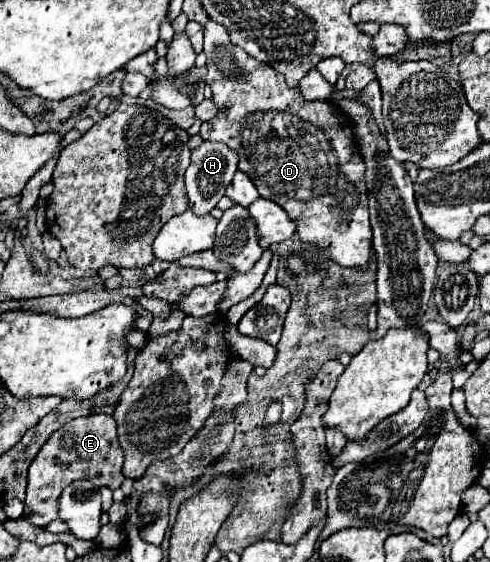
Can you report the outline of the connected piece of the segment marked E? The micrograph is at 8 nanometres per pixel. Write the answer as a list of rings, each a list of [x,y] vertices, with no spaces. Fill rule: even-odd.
[[[89,415],[65,423],[47,439],[29,467],[29,485],[23,513],[25,519],[29,519],[29,523],[37,527],[47,527],[51,521],[55,521],[57,499],[61,491],[77,479],[89,479],[93,485],[109,487],[111,491],[119,489],[125,479],[121,475],[121,467],[123,451],[119,447],[117,429],[111,415]]]

